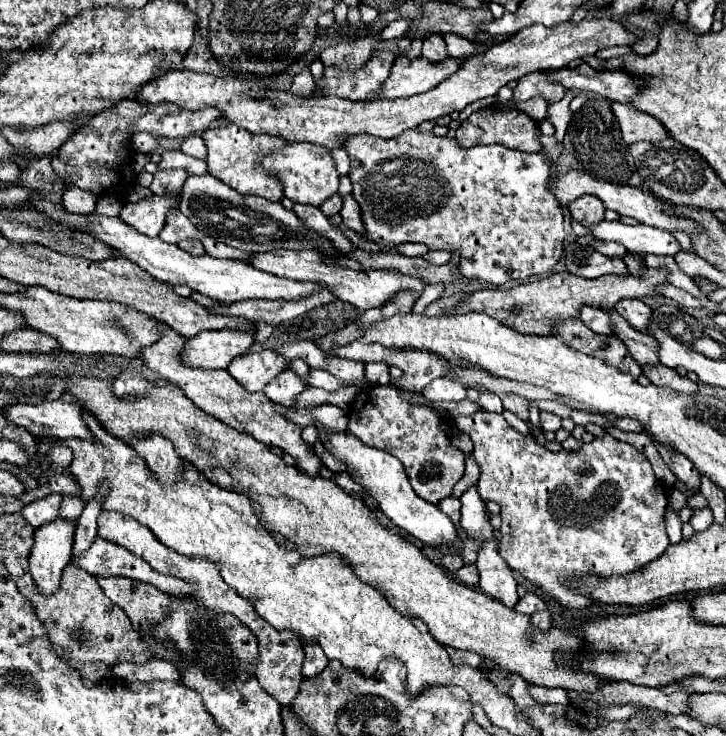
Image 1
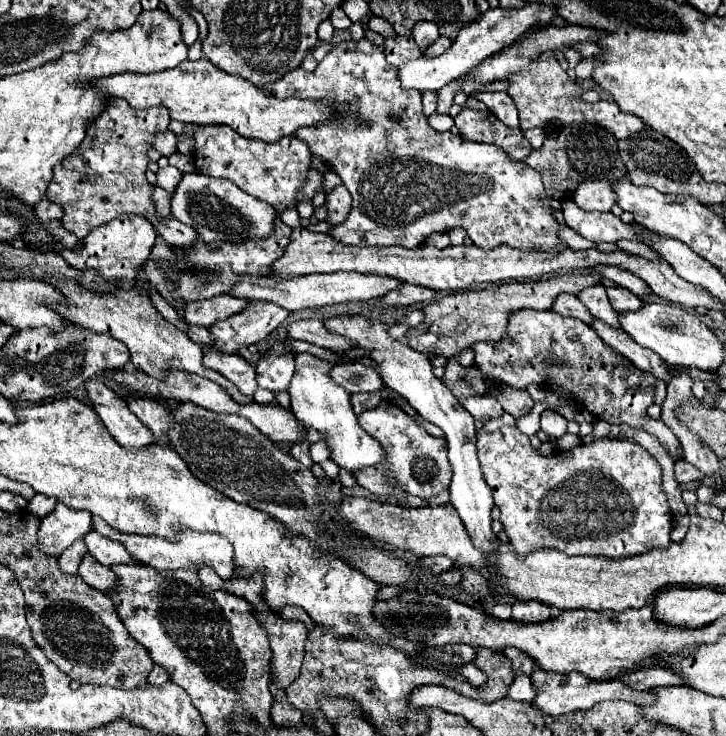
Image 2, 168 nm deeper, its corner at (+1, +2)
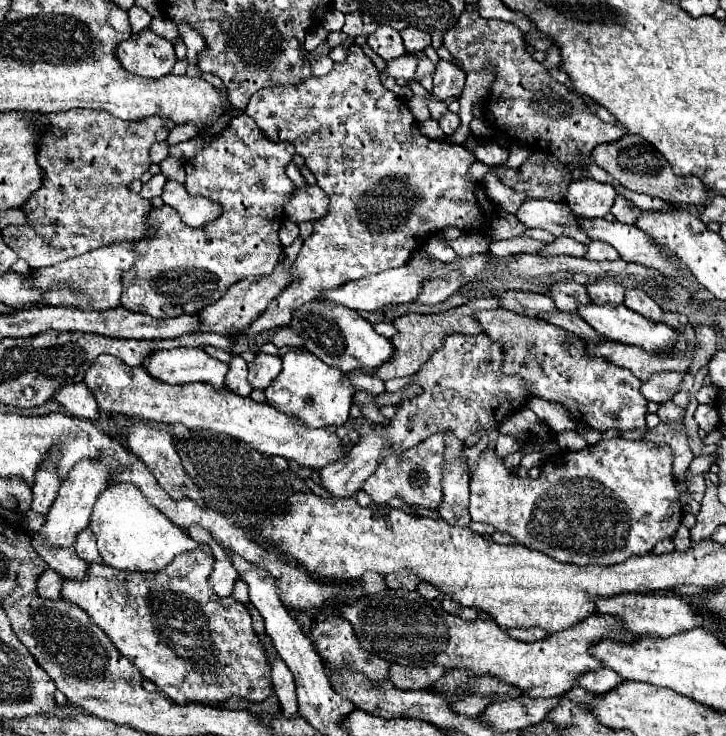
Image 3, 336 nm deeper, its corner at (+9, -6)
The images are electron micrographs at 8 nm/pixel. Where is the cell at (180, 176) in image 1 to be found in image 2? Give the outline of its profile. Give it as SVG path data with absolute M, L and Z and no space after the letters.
M166 166L166 168L162 168L162 170L156 172L156 178L158 178L156 186L164 188L168 192L174 192L174 188L178 186L178 182L182 178L182 172L178 168L174 168L174 166Z

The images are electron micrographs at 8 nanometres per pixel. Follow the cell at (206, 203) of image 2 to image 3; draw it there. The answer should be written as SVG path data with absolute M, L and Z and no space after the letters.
M172 180L166 182L162 200L180 214L184 224L192 228L202 228L222 214L222 206L218 202L206 196L190 196L182 184Z

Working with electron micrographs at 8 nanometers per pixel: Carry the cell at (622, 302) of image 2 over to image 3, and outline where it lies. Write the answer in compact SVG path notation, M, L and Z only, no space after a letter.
M604 278L588 286L588 296L594 304L622 304L624 302L624 286L614 278Z

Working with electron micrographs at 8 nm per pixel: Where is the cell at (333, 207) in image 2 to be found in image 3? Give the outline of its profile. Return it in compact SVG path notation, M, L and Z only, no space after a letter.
M306 186L304 190L298 188L292 196L292 200L286 204L284 212L286 216L300 224L304 220L318 220L326 214L326 208L330 204L330 198L326 196L326 192L322 192L322 188L318 186Z

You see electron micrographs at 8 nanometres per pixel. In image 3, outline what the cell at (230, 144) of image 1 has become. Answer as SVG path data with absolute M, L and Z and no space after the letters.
M234 116L230 124L214 138L210 138L196 156L184 162L186 170L186 190L194 196L206 196L210 200L218 200L224 212L212 224L204 228L190 228L186 226L178 212L170 206L152 208L148 214L148 224L156 230L154 238L134 242L138 260L134 268L122 274L122 306L132 312L144 312L154 318L172 318L180 314L194 314L214 304L218 298L226 294L226 290L240 282L242 278L256 276L256 274L270 274L282 254L282 244L278 240L280 222L284 218L286 200L290 200L292 192L296 192L294 182L286 176L286 166L294 158L294 146L288 142L272 142L264 138L256 122L246 116Z

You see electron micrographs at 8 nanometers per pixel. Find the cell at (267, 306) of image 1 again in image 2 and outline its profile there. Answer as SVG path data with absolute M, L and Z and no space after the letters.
M218 294L218 296L208 298L208 300L186 304L184 312L182 312L182 320L190 326L210 328L216 322L226 320L228 316L242 312L242 308L246 308L246 304L248 304L248 300L234 298L230 294Z

